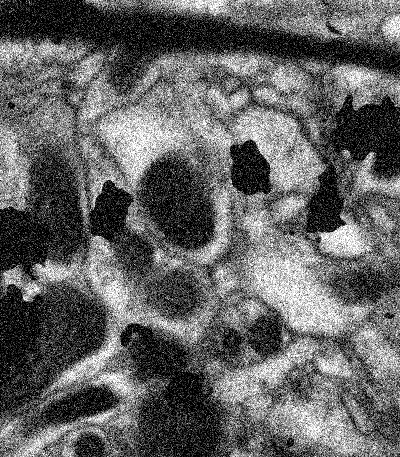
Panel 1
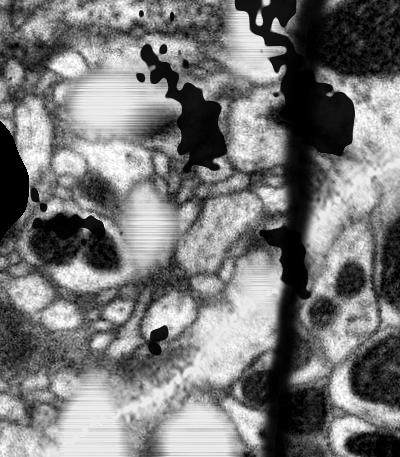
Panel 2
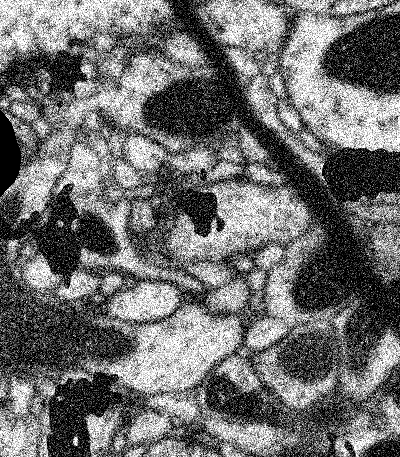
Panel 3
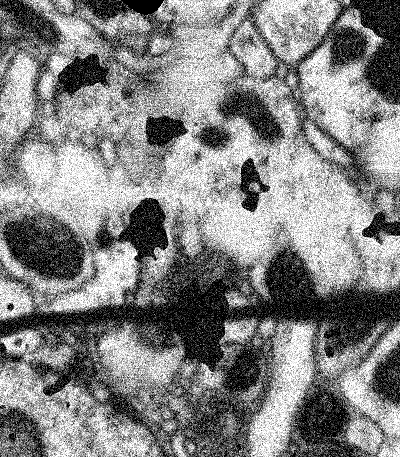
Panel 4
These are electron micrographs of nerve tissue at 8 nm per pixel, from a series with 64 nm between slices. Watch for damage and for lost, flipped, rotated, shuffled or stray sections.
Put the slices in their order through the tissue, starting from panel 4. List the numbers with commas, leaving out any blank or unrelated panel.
4, 2, 1, 3

